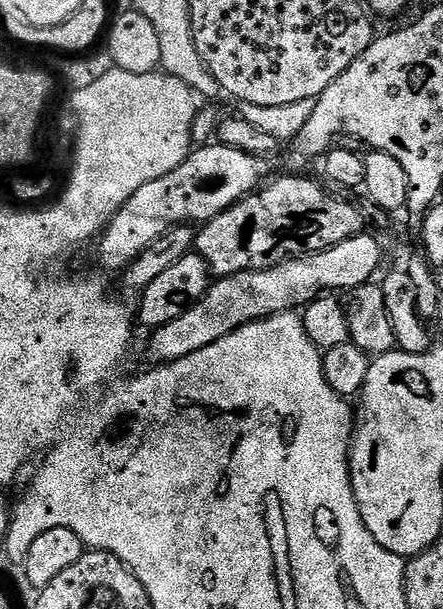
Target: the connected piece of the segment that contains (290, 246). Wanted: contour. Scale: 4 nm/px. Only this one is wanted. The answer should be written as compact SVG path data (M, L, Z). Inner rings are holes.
M279 177L270 181L198 230L194 252L203 257L216 278L250 269L268 269L292 257L320 253L364 232L362 211L326 193L317 182L303 177Z

